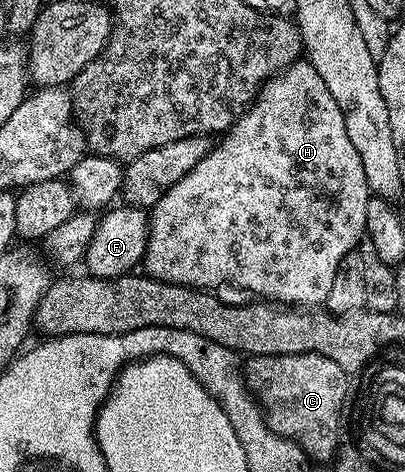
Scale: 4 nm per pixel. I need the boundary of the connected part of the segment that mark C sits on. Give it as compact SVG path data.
M297 353L257 355L246 363L245 382L272 431L279 435L286 431L341 431L343 417L338 414L338 408L348 402L349 377L337 361L315 353Z

